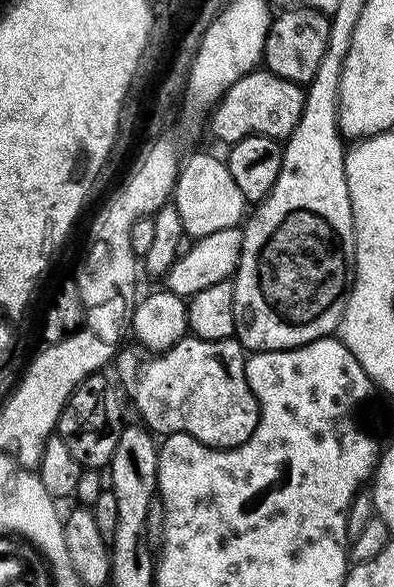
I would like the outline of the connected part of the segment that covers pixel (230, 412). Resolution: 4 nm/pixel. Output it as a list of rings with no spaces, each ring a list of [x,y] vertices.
[[[186,336],[169,350],[149,357],[152,359],[144,367],[136,366],[130,355],[123,354],[115,363],[116,374],[124,381],[143,425],[153,435],[189,434],[211,450],[231,450],[254,436],[260,405],[246,380],[248,360],[239,338],[206,340]]]

